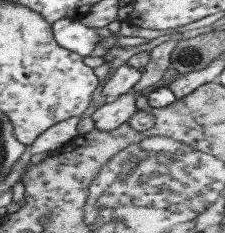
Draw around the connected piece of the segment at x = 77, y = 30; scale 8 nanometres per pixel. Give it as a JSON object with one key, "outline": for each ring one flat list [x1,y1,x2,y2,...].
{"outline":[[68,18,58,19,50,24,50,29,54,41,60,48,80,55,82,59,92,52,101,35,101,31,90,29,80,21]]}

